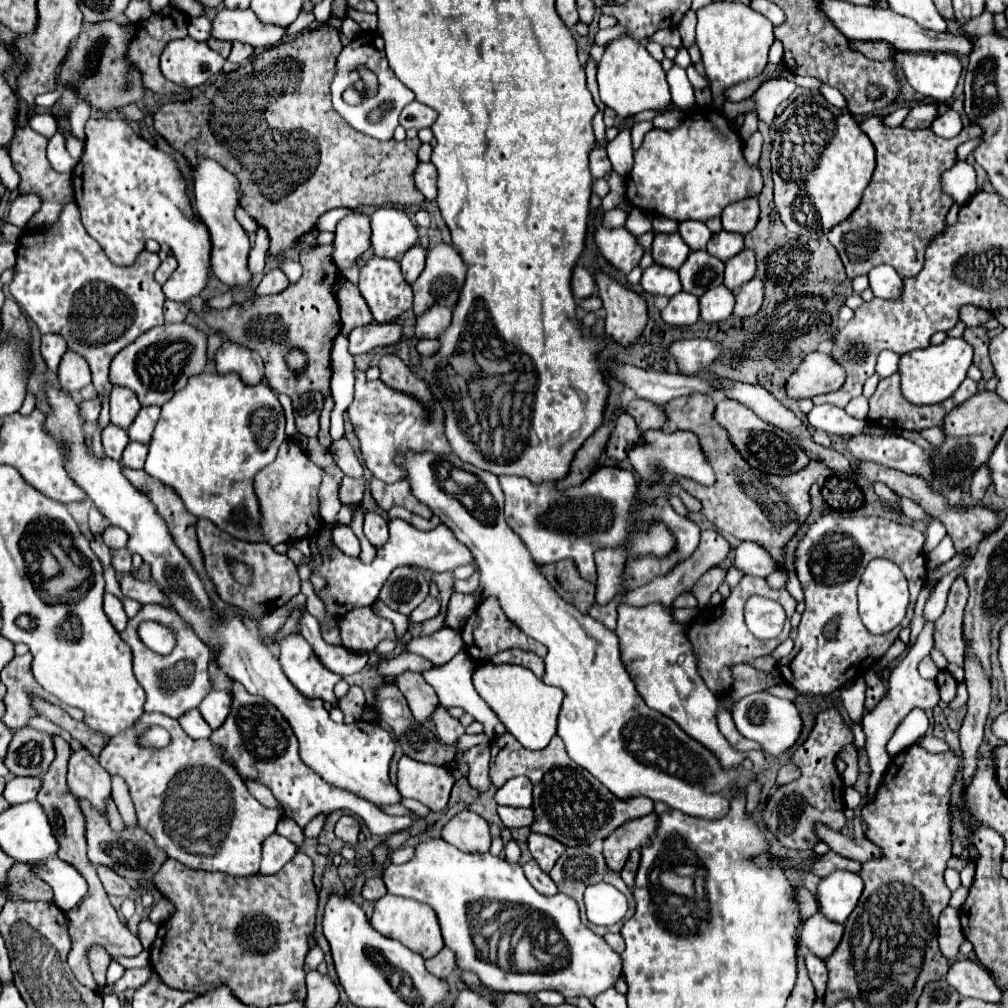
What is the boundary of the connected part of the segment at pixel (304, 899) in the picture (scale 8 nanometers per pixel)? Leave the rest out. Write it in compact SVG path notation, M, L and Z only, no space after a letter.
M298 851L278 873L274 875L248 875L248 877L234 877L234 875L224 875L220 871L196 871L190 867L184 867L182 863L176 863L172 859L168 859L160 871L152 877L152 881L156 883L158 891L174 905L174 915L164 921L158 929L158 937L152 943L150 949L150 963L152 969L170 985L176 989L184 989L184 991L196 991L196 993L204 993L208 989L216 989L220 985L228 985L230 991L246 1005L254 1005L254 1007L268 1007L268 1005L276 1005L276 1003L288 1003L288 1001L302 1001L304 999L304 957L308 953L308 935L314 931L314 923L316 923L316 913L318 913L318 893L316 887L312 883L312 859Z

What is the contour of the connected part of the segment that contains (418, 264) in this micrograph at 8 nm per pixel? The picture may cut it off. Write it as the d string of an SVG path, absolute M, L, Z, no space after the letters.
M414 245L412 249L408 249L404 253L400 263L402 263L402 275L404 275L406 283L412 285L420 277L420 273L424 271L424 257L426 257L426 249L422 249L418 245Z

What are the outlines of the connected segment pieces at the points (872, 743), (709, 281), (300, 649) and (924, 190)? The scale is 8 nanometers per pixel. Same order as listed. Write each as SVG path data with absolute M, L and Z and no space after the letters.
M926 623L924 625L924 631L918 635L918 641L916 645L912 645L908 649L908 653L904 655L904 659L894 667L892 675L890 675L890 687L886 691L886 695L882 697L882 701L864 715L862 719L862 729L864 729L864 735L866 735L866 753L870 757L870 767L872 767L872 775L870 775L870 783L868 783L868 789L870 791L876 791L878 785L882 783L882 777L884 777L884 771L890 763L890 755L886 753L886 743L888 739L894 735L896 727L902 723L902 719L914 709L914 707L922 707L922 709L932 709L938 705L940 697L938 697L938 687L934 681L926 681L920 677L918 673L918 663L922 657L926 657L930 653L930 649L934 647L934 641L932 641L932 623Z
M692 251L678 273L680 273L682 289L700 297L704 295L704 291L722 285L724 263L708 255L706 251Z
M288 635L280 641L280 665L290 683L308 699L322 699L336 705L336 697L332 693L334 685L342 679L328 671L312 647L302 635Z
M870 115L860 119L860 129L876 147L876 171L864 191L860 207L838 223L828 233L828 239L852 279L866 275L880 263L892 265L900 277L914 277L924 265L924 247L946 227L944 217L954 201L942 193L940 175L956 163L956 147L966 142L966 135L962 135L966 127L958 136L942 139L932 129L888 127L882 115Z

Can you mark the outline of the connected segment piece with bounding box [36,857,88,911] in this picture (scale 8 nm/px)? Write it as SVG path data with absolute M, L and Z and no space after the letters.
M58 857L40 861L36 873L54 889L54 903L62 911L70 911L88 891L86 879L70 863Z

